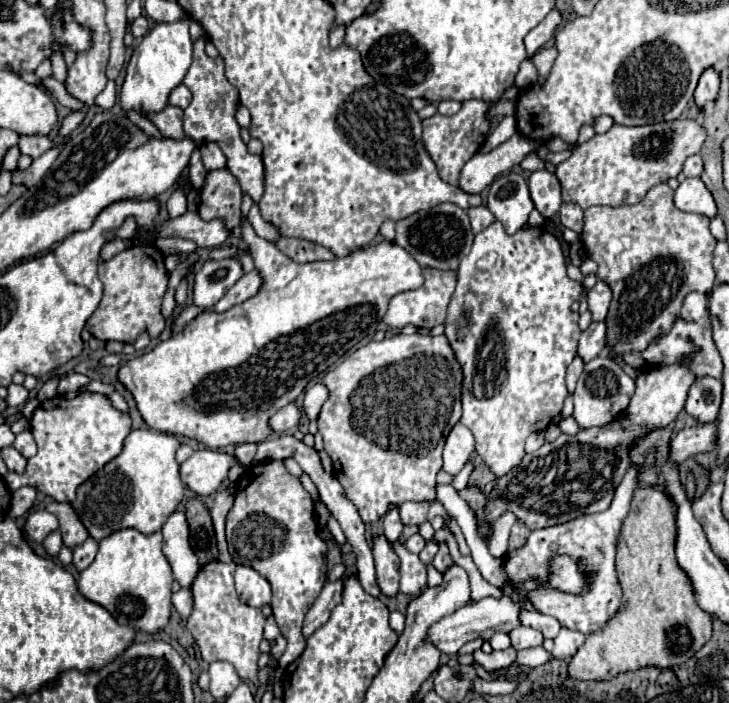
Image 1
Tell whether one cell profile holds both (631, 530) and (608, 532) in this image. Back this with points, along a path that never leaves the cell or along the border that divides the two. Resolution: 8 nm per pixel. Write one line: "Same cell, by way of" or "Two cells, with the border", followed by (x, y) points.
Two cells, with the border (618, 611), (622, 605), (623, 592), (616, 568), (616, 548), (620, 541), (622, 524), (630, 513), (634, 492), (641, 485)

